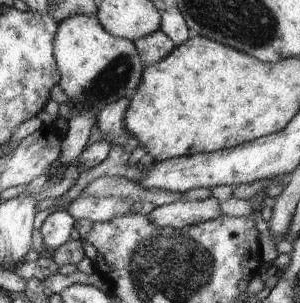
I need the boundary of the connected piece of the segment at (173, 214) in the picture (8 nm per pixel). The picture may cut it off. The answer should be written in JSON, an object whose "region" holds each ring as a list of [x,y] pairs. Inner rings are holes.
{"region":[[[208,197],[195,201],[175,201],[168,205],[155,207],[147,216],[154,225],[171,227],[174,231],[192,224],[210,221],[223,216],[219,199]]]}

